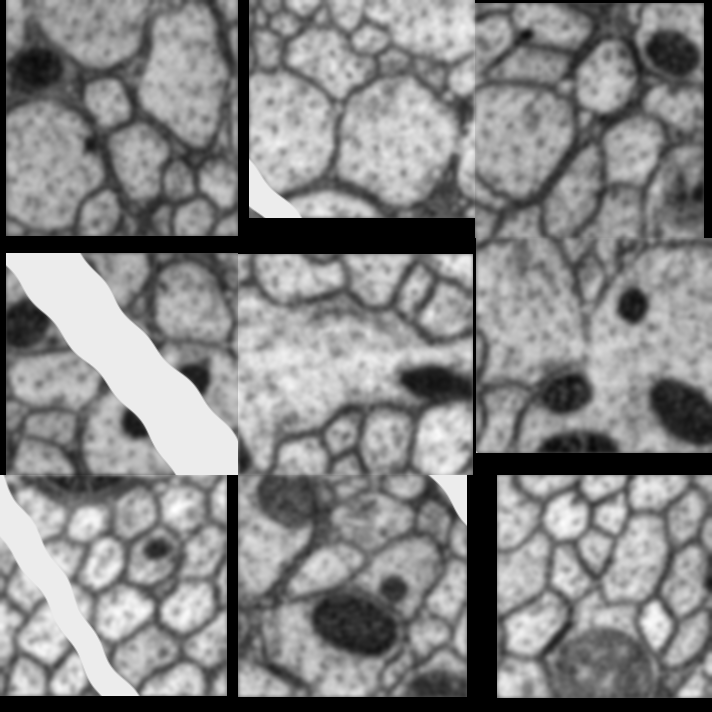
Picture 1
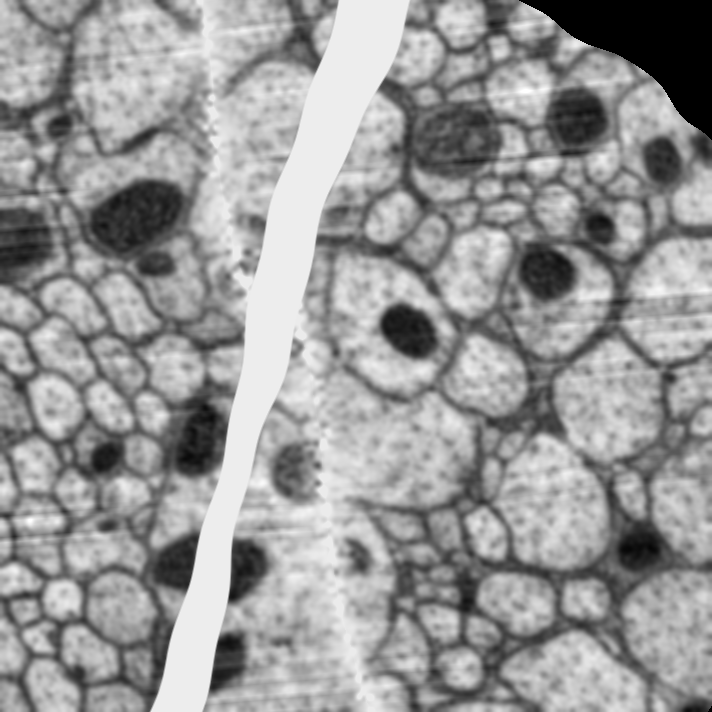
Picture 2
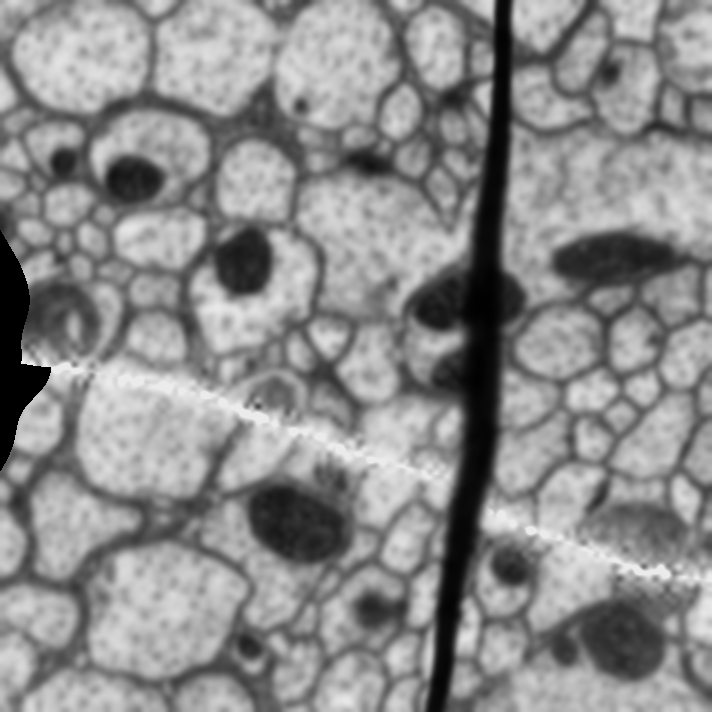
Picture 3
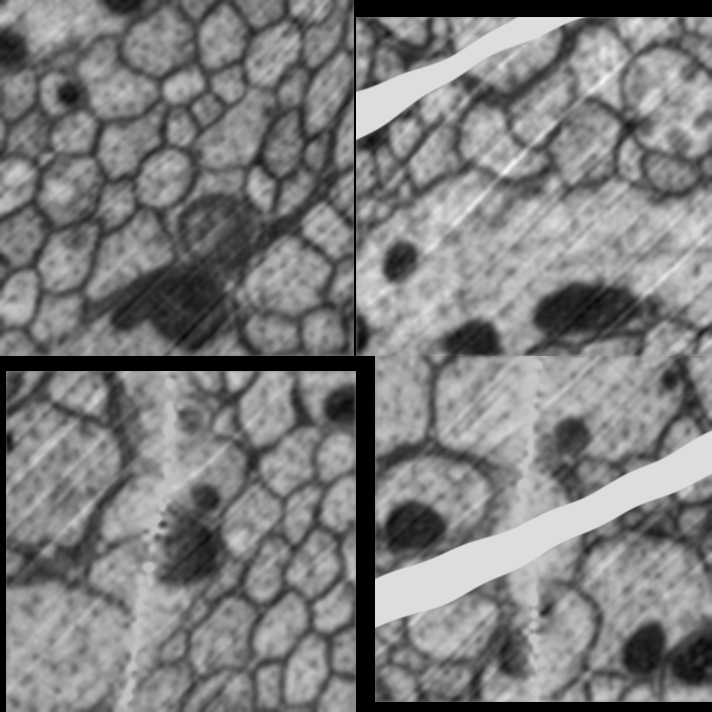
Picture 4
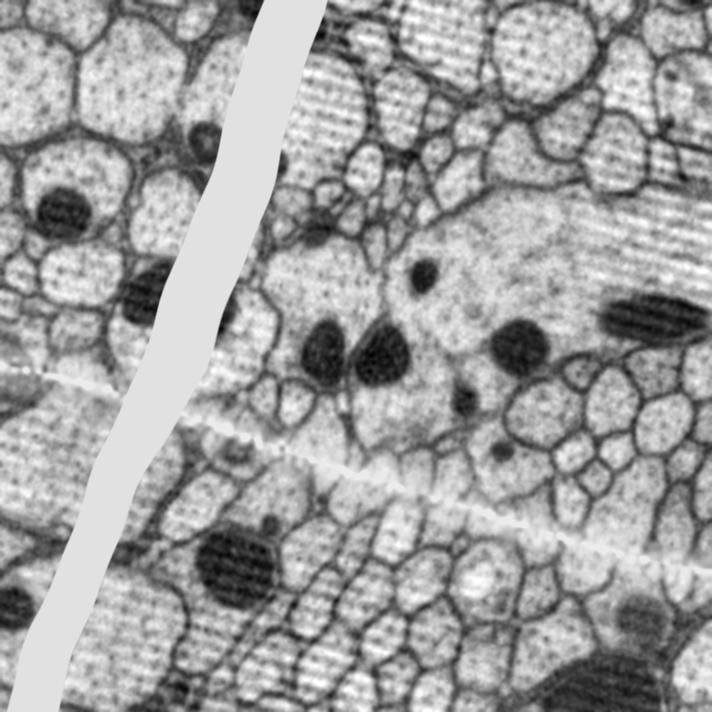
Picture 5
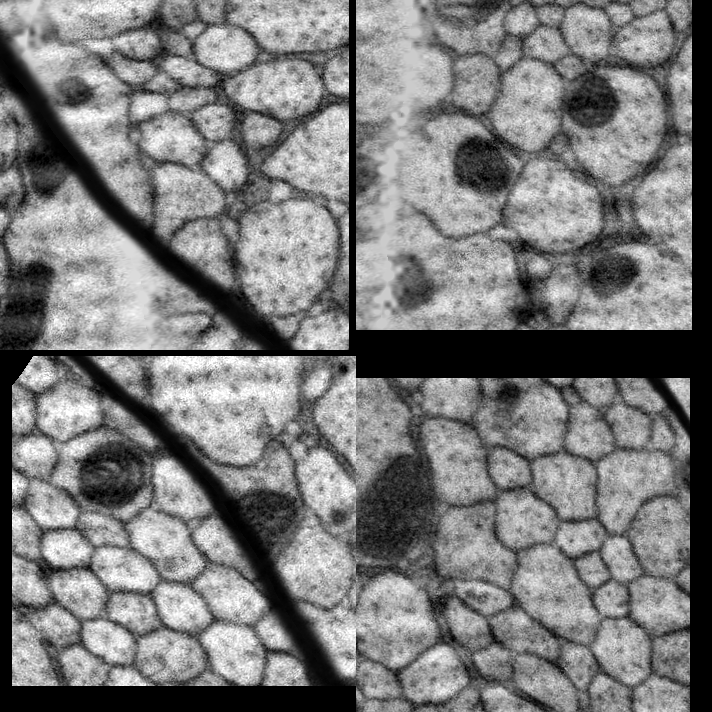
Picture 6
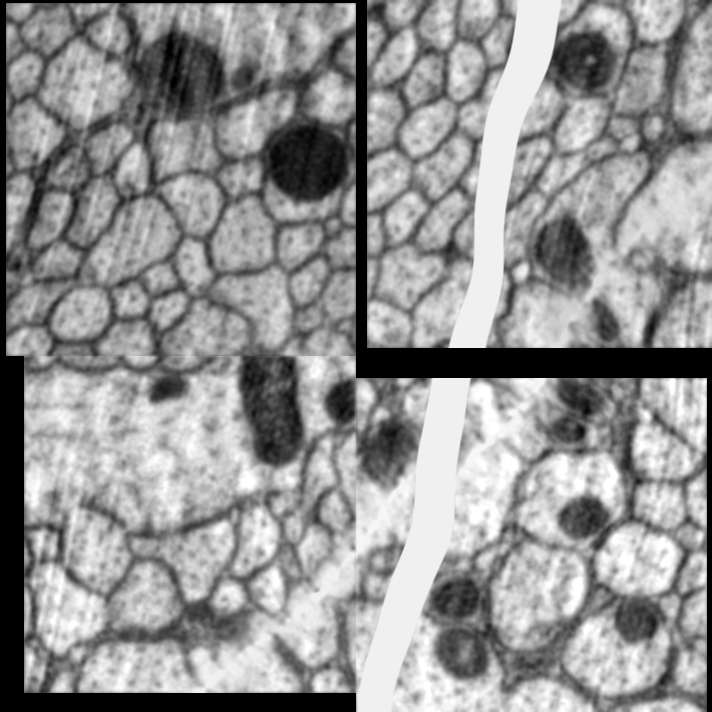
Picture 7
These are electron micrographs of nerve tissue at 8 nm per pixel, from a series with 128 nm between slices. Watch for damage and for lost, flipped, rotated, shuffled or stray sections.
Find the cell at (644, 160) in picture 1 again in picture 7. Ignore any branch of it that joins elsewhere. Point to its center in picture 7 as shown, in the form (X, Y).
(67, 612)

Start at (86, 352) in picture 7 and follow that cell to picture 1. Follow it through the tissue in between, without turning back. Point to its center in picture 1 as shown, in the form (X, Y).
(385, 441)

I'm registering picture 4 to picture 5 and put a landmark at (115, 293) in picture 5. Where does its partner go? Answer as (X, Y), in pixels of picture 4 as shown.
(488, 645)

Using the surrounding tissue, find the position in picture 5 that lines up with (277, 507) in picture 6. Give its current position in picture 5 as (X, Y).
(219, 549)

